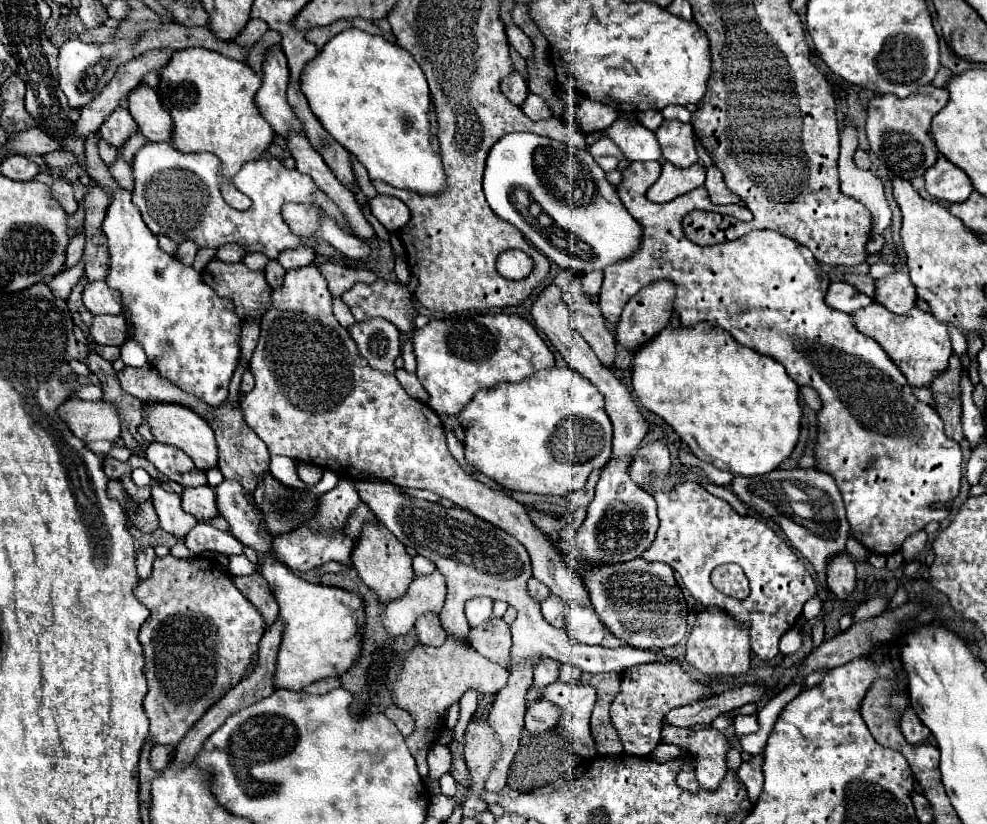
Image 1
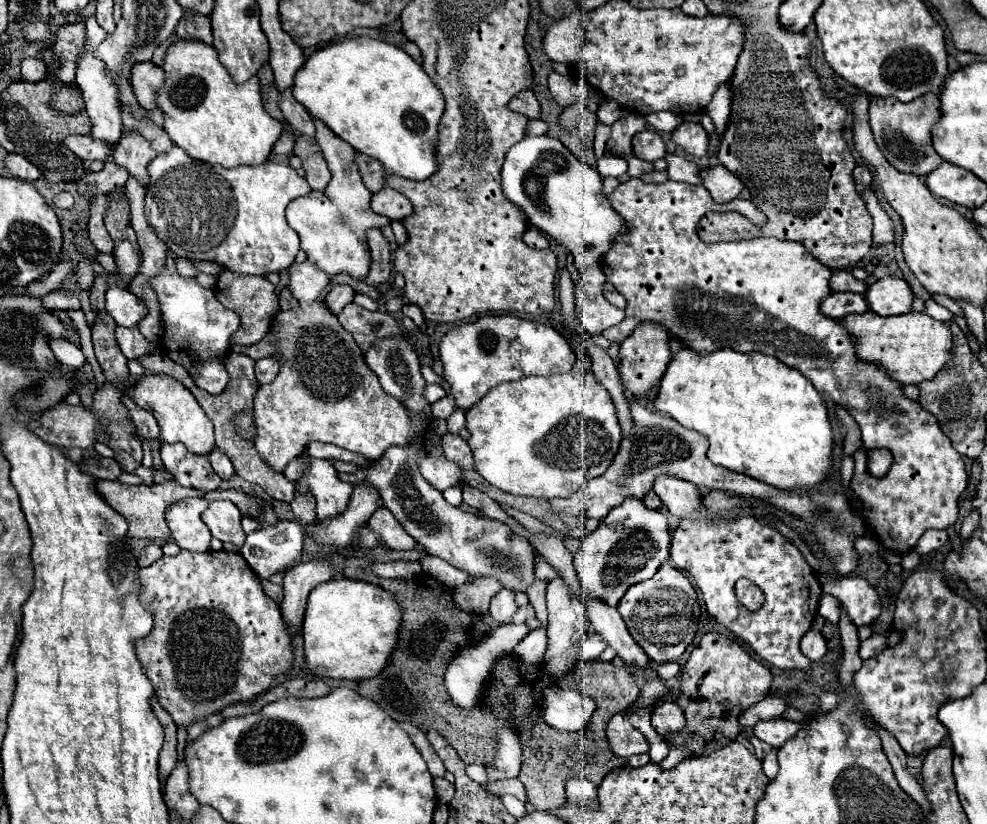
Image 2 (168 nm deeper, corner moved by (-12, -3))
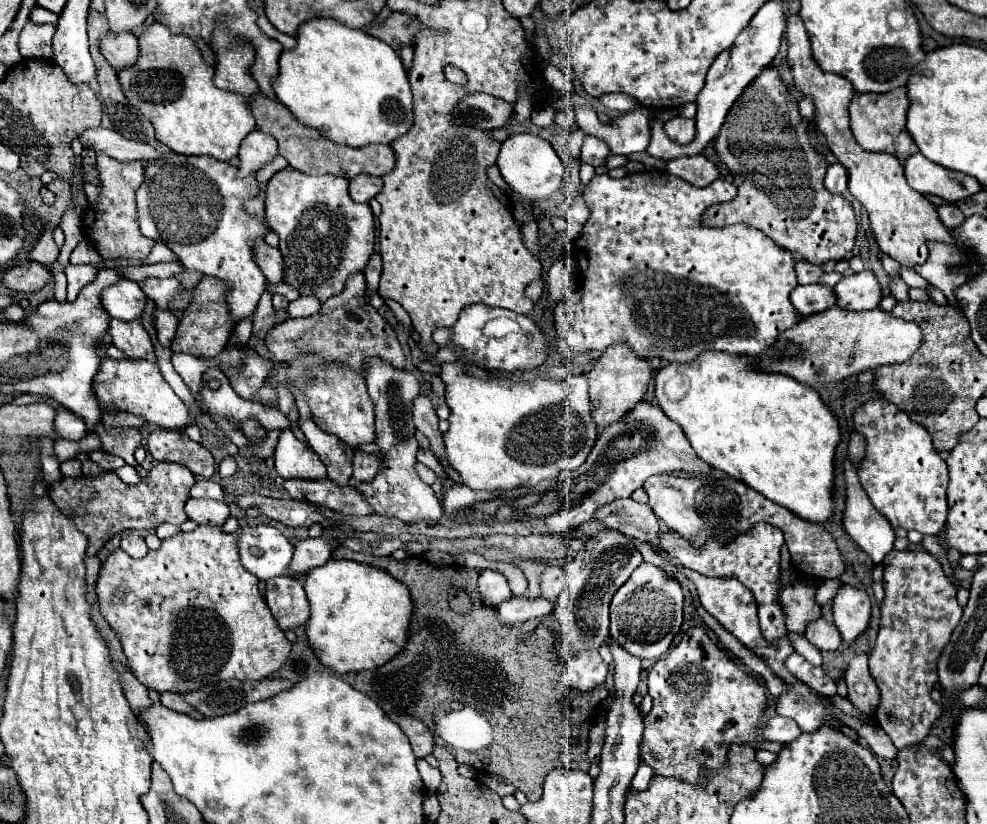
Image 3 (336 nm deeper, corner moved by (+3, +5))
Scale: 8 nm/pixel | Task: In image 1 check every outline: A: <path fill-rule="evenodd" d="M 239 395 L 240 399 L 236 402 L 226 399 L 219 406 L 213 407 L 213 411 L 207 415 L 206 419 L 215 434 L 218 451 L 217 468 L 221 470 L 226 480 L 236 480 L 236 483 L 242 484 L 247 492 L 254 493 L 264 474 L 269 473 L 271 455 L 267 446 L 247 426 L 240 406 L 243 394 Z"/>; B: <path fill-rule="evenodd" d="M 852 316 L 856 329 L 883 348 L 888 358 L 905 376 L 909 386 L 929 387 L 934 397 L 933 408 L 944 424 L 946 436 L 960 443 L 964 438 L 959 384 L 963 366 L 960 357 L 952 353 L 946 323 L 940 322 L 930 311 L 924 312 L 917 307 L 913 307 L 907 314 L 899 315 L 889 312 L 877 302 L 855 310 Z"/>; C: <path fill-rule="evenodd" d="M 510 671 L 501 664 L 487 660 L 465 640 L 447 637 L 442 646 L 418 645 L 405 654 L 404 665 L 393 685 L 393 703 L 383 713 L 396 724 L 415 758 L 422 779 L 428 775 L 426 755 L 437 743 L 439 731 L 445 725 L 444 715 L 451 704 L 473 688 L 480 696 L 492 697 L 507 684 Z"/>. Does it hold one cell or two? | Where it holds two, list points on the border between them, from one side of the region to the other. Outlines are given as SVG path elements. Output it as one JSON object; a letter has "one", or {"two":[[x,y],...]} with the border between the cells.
{"A":"one","B":{"two":[[952,353],[949,356],[947,365],[929,386]]},"C":{"two":[[394,704],[405,709],[414,721],[414,729],[405,737]]}}

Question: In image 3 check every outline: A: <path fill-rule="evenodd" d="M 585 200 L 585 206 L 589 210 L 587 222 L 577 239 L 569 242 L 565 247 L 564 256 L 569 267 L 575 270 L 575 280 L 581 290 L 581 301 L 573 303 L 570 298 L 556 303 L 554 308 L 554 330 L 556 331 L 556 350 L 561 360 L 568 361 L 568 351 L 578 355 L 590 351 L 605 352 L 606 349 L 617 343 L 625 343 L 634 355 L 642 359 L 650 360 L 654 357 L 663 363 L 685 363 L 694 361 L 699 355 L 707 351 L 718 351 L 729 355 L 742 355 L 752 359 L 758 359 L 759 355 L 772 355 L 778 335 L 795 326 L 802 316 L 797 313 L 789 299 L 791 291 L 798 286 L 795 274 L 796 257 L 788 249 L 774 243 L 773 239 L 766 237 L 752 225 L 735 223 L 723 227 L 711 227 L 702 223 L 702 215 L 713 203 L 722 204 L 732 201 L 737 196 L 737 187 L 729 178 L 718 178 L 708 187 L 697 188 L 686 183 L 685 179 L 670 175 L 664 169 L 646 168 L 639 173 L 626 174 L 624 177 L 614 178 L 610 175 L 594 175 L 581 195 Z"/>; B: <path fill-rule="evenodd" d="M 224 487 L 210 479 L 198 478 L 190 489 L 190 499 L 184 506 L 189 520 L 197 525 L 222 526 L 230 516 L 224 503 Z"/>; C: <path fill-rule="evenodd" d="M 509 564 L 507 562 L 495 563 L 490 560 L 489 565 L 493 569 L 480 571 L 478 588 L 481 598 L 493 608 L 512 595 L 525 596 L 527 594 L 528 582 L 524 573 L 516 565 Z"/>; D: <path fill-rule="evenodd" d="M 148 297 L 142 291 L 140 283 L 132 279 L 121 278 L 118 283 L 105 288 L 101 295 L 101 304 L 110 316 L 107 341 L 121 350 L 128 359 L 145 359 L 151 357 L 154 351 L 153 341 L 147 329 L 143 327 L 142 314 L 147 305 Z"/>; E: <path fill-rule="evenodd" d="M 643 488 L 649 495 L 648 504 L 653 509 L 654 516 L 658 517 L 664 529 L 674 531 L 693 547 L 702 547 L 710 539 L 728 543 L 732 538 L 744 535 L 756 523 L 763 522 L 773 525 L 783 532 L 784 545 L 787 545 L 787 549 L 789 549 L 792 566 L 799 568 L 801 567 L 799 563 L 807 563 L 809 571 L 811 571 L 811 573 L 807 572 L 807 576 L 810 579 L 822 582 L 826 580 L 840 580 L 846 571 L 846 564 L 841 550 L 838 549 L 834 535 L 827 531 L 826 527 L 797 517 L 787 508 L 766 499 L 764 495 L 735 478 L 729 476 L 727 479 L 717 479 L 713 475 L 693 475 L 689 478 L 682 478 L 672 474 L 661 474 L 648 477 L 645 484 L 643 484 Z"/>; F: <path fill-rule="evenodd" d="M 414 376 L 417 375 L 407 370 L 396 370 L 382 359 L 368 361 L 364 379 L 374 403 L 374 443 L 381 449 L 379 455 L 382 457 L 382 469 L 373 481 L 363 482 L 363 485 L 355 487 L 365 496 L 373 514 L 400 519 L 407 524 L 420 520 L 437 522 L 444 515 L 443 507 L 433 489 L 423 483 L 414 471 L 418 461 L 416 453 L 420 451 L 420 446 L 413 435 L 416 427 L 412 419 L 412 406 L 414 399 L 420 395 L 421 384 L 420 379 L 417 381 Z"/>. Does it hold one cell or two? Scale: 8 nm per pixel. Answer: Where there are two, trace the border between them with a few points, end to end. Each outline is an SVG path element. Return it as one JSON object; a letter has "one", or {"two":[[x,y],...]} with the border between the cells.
{"A":"one","B":{"two":[[190,498],[209,497],[222,501]]},"C":{"two":[[492,569],[499,570],[504,575],[512,594]]},"D":{"two":[[110,318],[125,320],[139,320]]},"E":"one","F":"one"}

